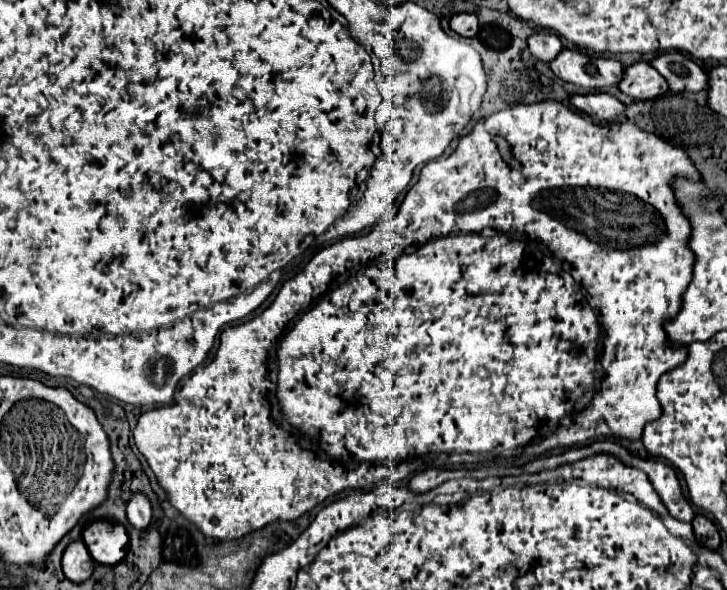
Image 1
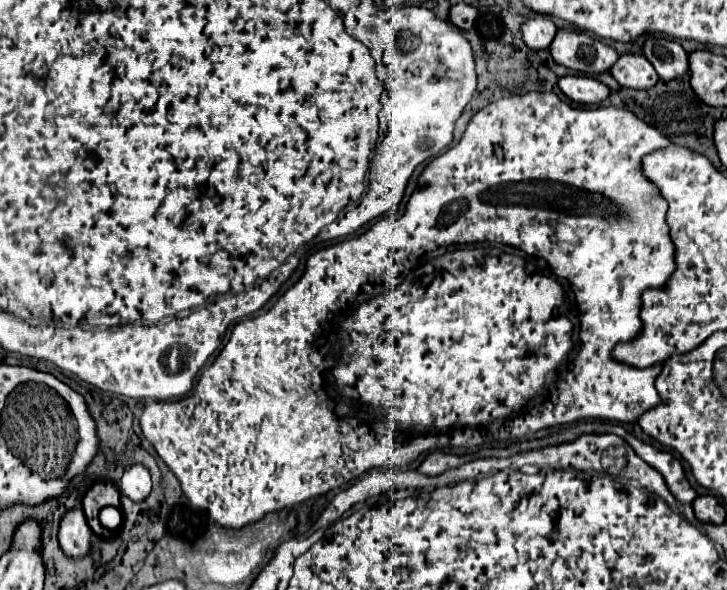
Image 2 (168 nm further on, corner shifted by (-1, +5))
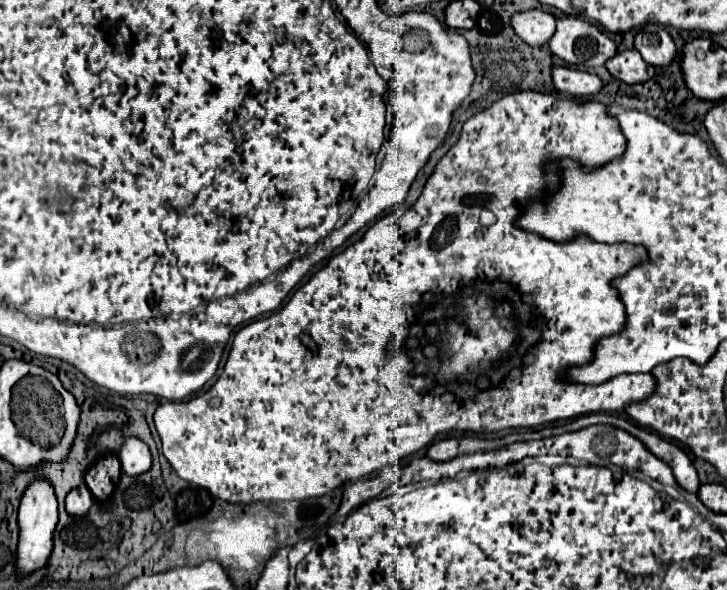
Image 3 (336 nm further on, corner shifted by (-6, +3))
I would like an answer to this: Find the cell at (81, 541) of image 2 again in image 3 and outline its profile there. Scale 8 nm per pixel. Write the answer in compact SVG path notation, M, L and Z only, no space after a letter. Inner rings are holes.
M82 484L80 488L72 490L68 496L66 496L66 510L70 516L76 516L76 518L82 518L88 514L88 510L92 508L94 500L92 500L92 494L90 490L86 488L86 484Z

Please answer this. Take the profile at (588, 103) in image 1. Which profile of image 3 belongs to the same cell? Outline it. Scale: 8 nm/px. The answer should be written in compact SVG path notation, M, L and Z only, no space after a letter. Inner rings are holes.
M554 66L552 80L560 92L566 92L570 96L592 96L602 90L602 80L596 74L588 74L572 68Z

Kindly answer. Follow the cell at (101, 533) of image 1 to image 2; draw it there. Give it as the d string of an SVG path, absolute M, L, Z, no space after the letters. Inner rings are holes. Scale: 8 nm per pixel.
M95 482L87 490L87 494L85 494L85 498L83 498L81 504L83 504L83 512L87 516L87 522L89 522L91 530L97 536L113 536L111 530L107 530L107 528L101 526L99 512L105 506L119 506L119 496L121 496L119 488L115 484L111 484L111 482Z

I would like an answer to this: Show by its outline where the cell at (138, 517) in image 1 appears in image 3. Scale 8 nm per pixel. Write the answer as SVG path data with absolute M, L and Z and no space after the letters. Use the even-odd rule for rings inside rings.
M128 438L118 454L120 458L120 464L122 464L122 470L124 474L128 476L140 476L140 474L146 474L152 466L152 456L150 456L150 450L148 446L138 440L138 438Z

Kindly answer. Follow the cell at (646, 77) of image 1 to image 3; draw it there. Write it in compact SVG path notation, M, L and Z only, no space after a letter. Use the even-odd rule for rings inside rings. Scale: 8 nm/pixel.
M636 50L618 52L614 58L610 58L606 62L606 68L614 78L618 78L626 84L642 84L642 82L648 82L650 78L654 78L654 74L656 74L654 66L644 62L644 58L640 58L640 54L636 54Z

